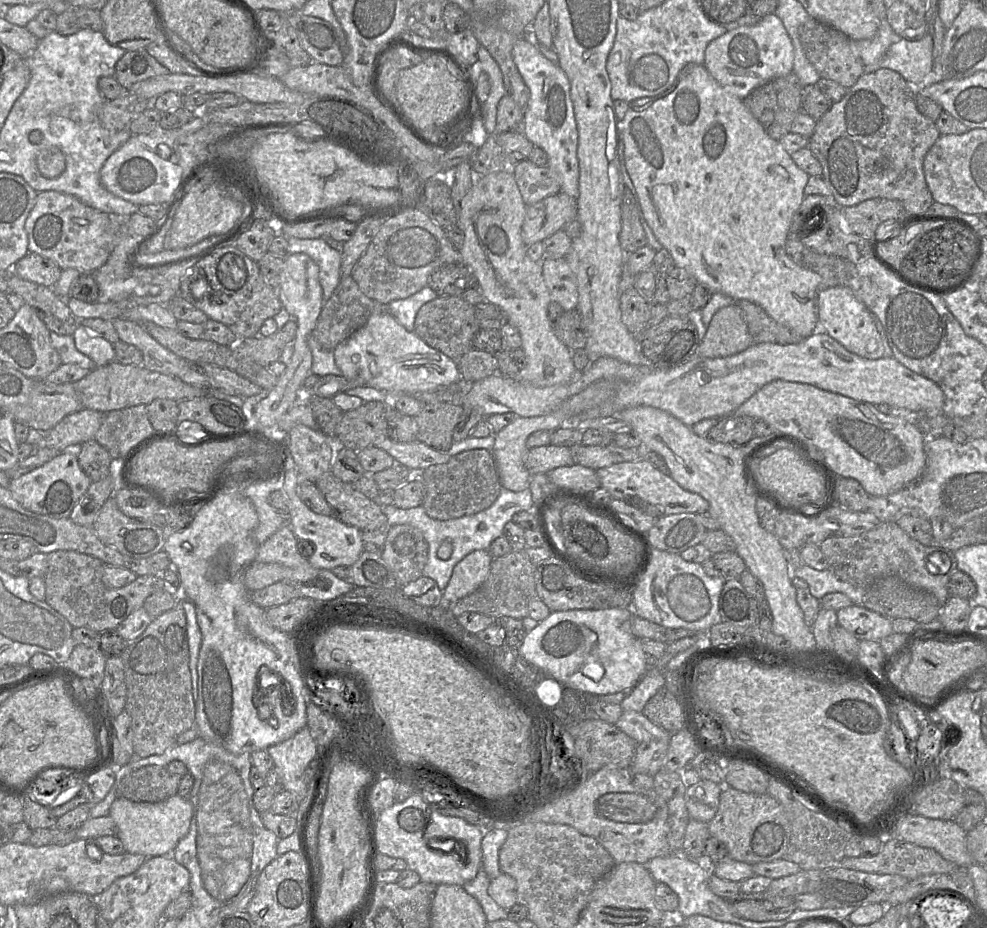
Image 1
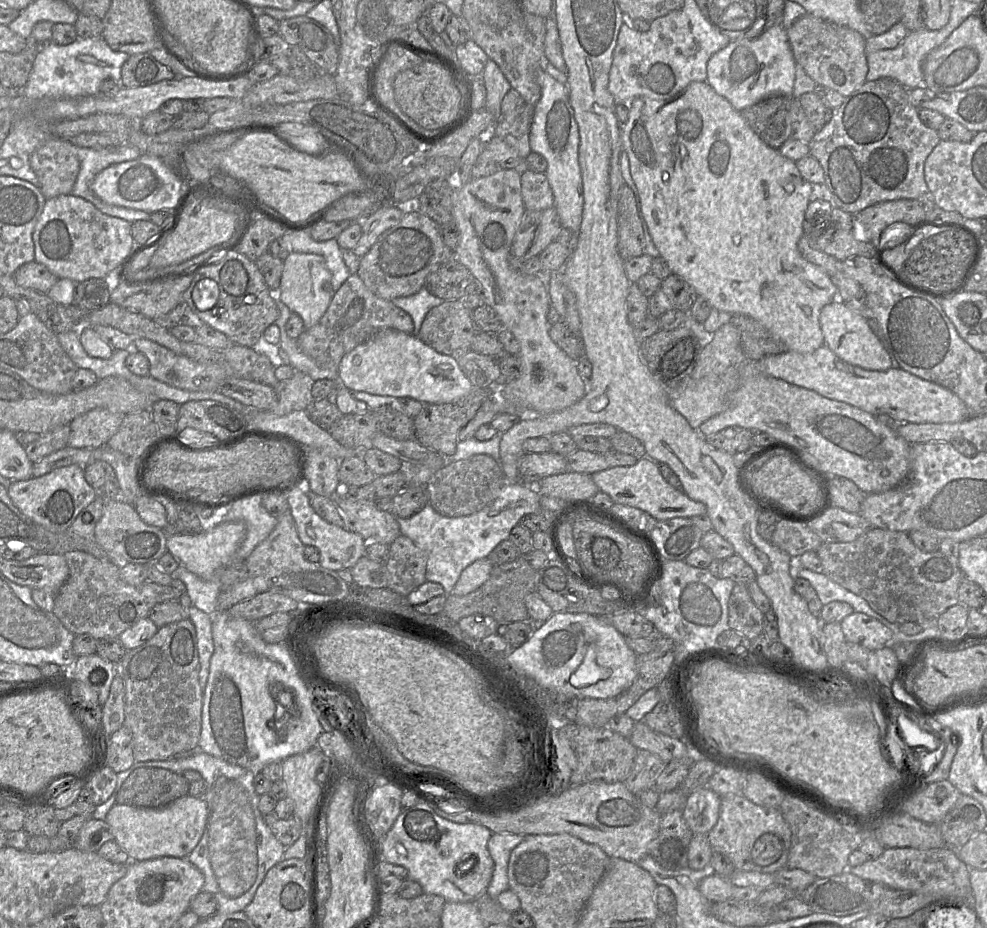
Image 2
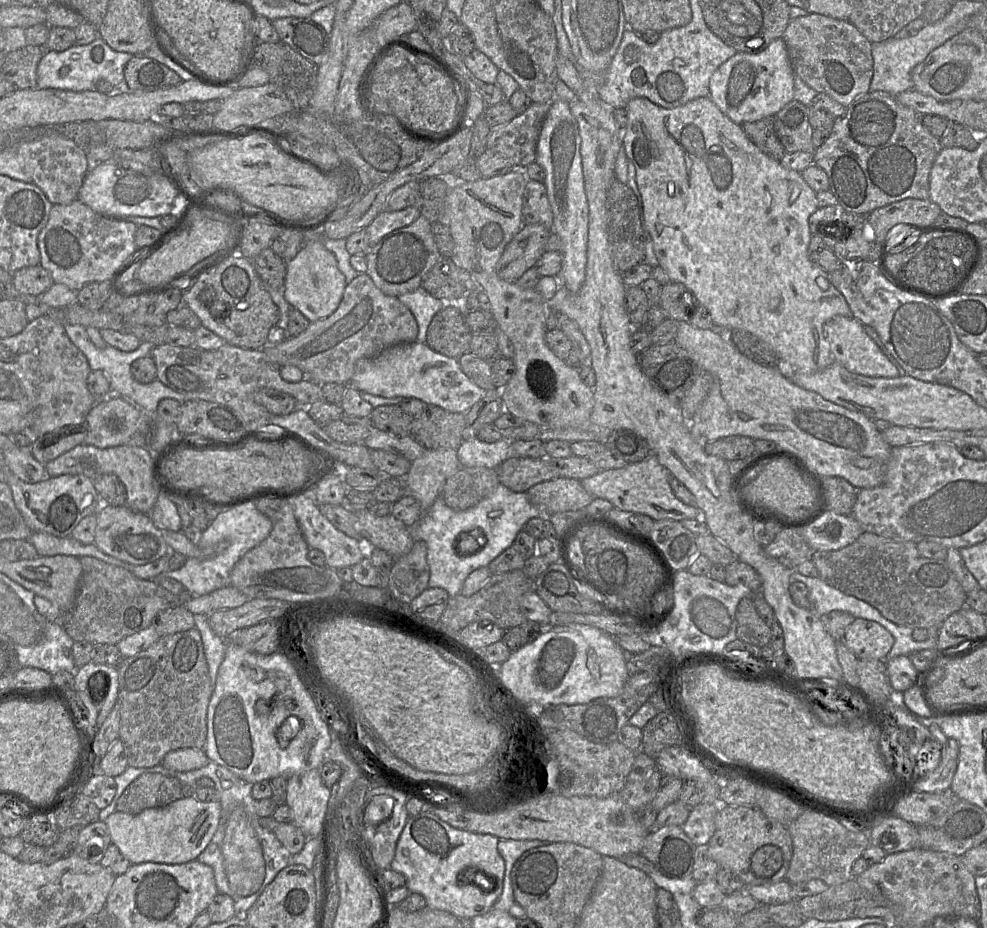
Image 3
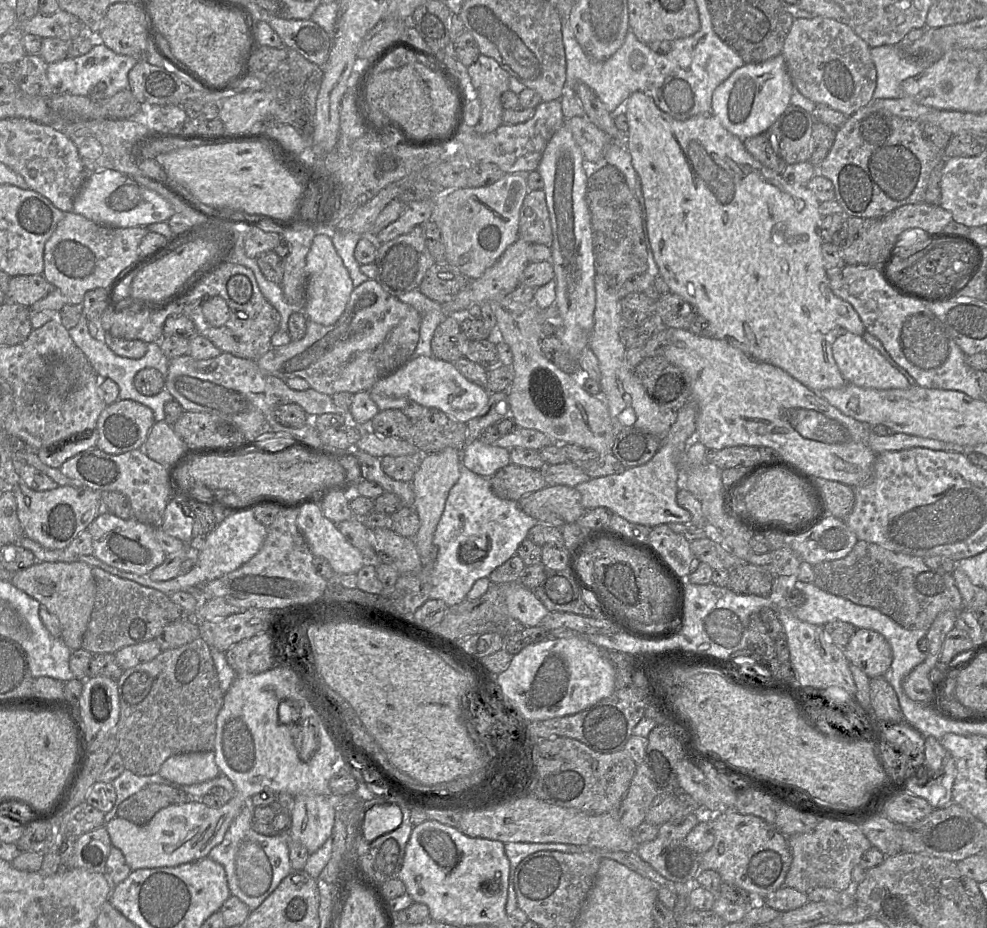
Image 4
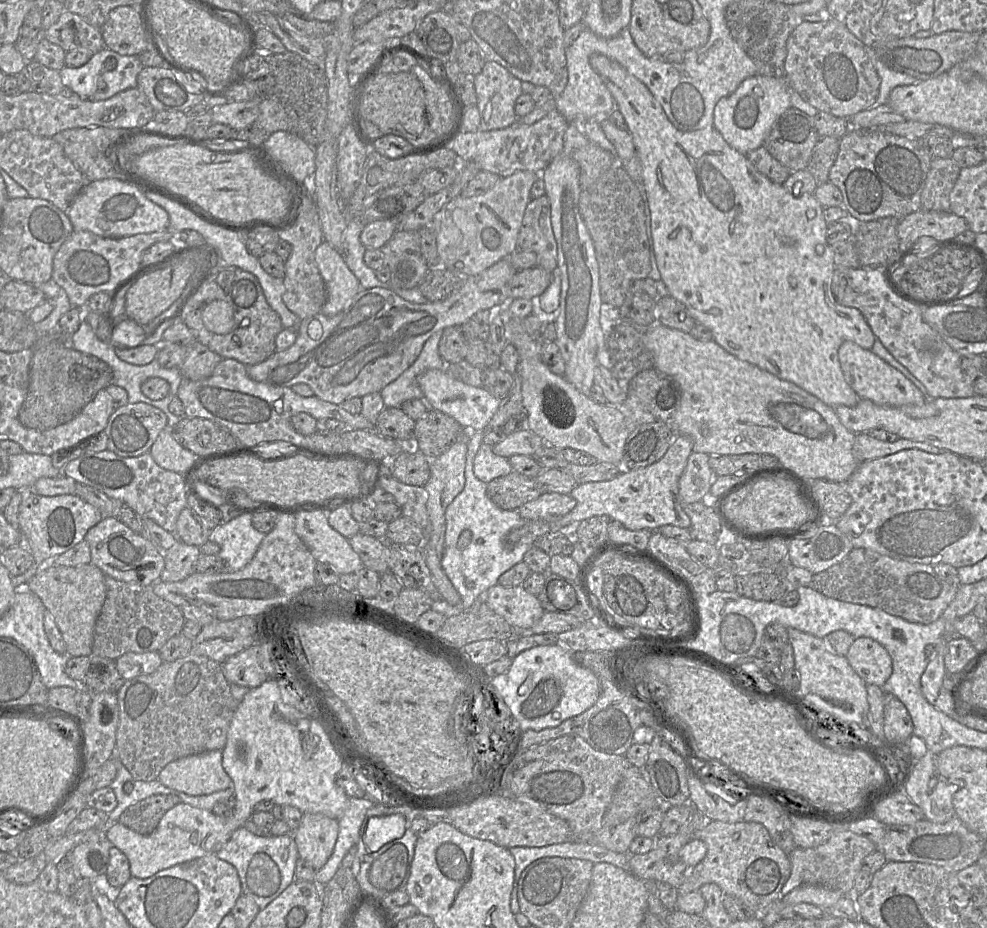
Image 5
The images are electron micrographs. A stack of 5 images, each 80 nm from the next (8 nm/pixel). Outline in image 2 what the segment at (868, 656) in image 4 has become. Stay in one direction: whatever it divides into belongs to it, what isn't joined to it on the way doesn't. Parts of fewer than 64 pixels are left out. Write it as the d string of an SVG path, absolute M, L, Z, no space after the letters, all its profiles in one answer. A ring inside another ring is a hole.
M854 611L840 622L841 630L847 642L876 651L886 646L892 638L892 631L864 613Z

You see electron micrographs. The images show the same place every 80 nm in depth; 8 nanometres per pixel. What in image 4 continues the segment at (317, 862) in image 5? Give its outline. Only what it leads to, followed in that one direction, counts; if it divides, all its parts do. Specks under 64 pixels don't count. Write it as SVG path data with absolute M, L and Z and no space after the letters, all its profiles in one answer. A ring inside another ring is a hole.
M298 795L294 798L291 814L290 836L299 841L309 854L316 852L332 835L334 827L336 800L342 796L331 795Z

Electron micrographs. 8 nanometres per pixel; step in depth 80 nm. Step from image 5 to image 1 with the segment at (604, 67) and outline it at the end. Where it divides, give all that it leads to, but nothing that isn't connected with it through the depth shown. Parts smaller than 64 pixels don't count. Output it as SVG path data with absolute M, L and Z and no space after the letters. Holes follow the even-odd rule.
M690 63L681 70L676 82L667 91L629 103L625 117L618 121L618 131L623 142L626 169L637 192L645 219L662 247L671 254L675 266L688 271L697 283L706 285L713 293L724 294L735 302L749 300L759 305L775 321L788 327L802 339L812 335L818 324L817 294L822 289L822 280L817 273L796 264L785 248L790 230L799 233L801 223L798 211L805 197L804 189L809 175L794 163L780 142L765 132L743 100L724 89L708 73L704 64Z

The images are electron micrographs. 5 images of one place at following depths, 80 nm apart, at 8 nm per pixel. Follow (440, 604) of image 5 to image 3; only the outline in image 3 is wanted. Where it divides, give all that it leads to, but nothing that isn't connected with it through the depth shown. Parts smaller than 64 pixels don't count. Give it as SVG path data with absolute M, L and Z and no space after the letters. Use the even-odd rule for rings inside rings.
M477 437L462 441L457 457L463 467L485 467L497 469L504 461L511 458L511 442L508 437L494 443L482 442ZM500 483L490 495L466 510L453 510L446 505L442 497L438 497L431 508L409 528L413 540L423 541L427 546L430 574L428 587L442 588L449 597L459 595L465 579L471 572L480 567L488 567L492 560L514 543L515 537L524 529L525 524L540 515L546 514L542 514L540 508L529 502L525 492L513 492Z

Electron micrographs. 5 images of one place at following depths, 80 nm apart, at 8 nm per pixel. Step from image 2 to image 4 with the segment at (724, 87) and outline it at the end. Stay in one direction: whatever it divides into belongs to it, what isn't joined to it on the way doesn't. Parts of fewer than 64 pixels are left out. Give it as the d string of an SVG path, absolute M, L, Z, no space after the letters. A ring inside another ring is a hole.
M782 54L761 63L745 63L714 90L711 113L728 132L744 141L768 132L791 104L793 90Z

